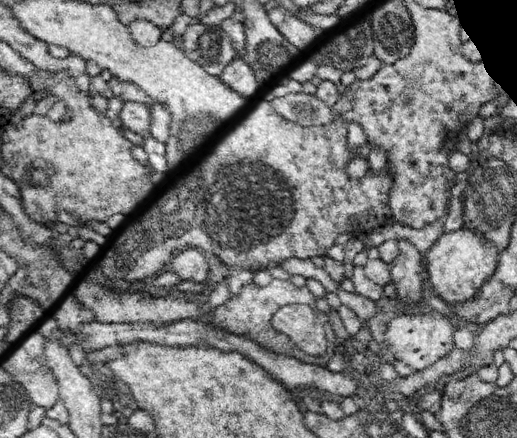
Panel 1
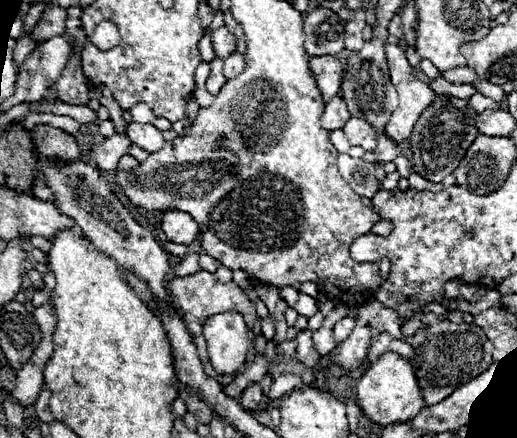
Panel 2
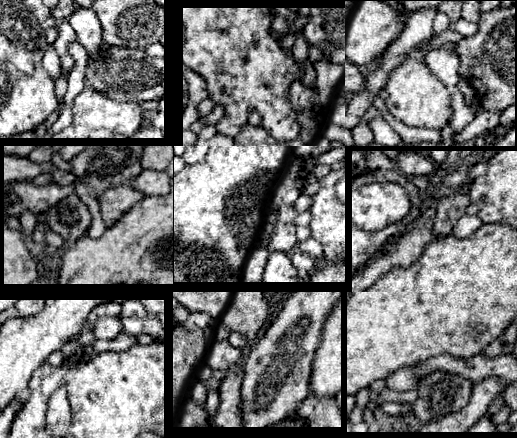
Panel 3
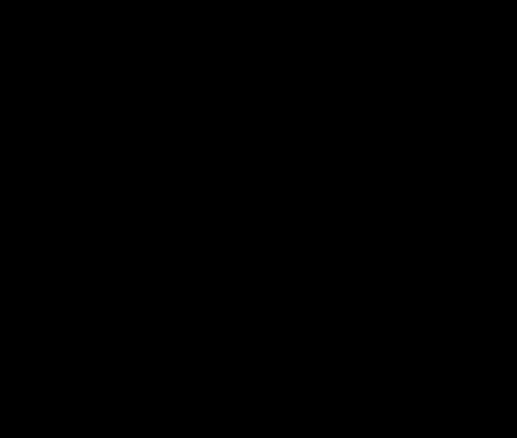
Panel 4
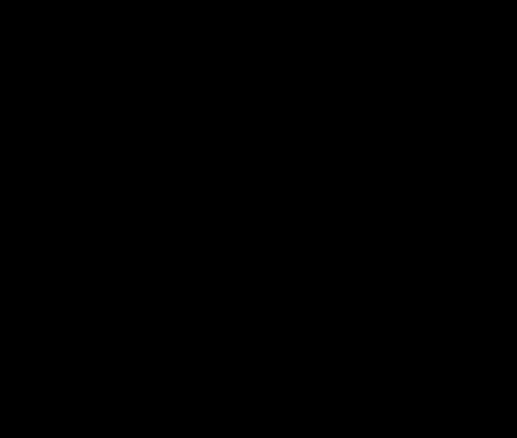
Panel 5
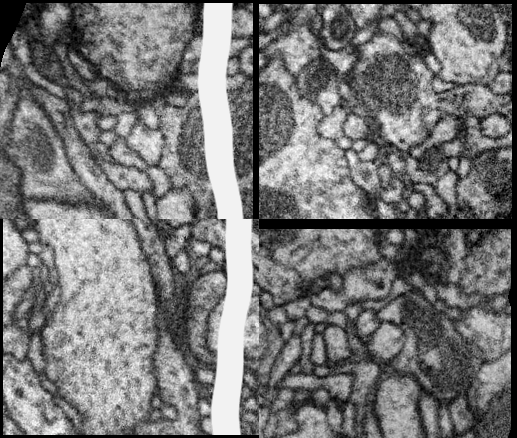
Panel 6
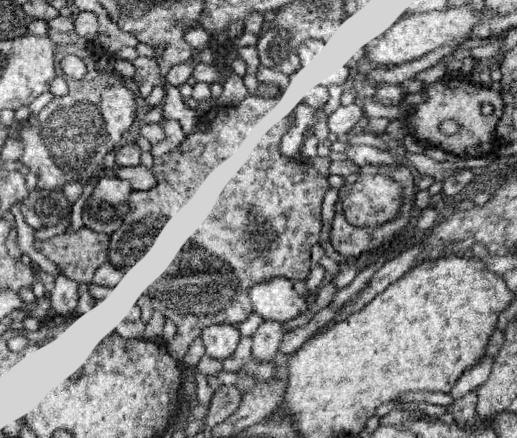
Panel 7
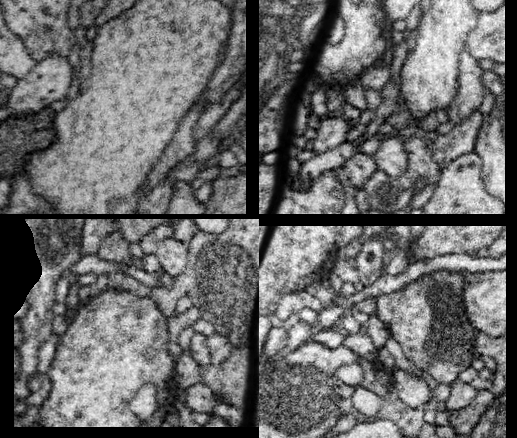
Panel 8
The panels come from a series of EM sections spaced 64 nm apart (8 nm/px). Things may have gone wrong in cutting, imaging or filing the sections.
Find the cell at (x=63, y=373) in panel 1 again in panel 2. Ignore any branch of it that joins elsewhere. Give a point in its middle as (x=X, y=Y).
(x=5, y=284)

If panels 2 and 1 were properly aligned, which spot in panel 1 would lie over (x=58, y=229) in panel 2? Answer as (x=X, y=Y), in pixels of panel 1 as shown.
(x=97, y=338)

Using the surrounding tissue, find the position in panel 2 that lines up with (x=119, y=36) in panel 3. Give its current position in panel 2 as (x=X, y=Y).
(x=476, y=149)

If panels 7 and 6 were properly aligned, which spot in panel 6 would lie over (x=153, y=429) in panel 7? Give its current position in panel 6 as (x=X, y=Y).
(x=90, y=47)

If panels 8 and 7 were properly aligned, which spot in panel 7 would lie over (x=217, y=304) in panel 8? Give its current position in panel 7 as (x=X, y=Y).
(x=170, y=292)

